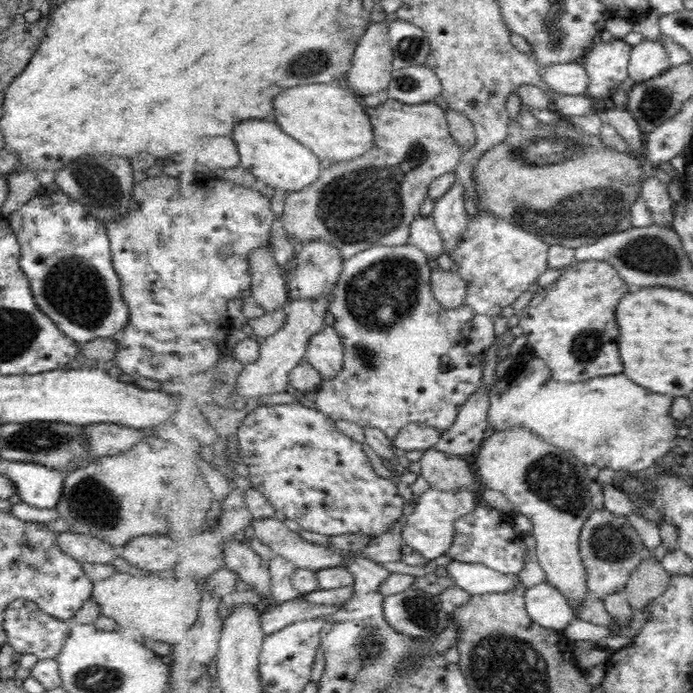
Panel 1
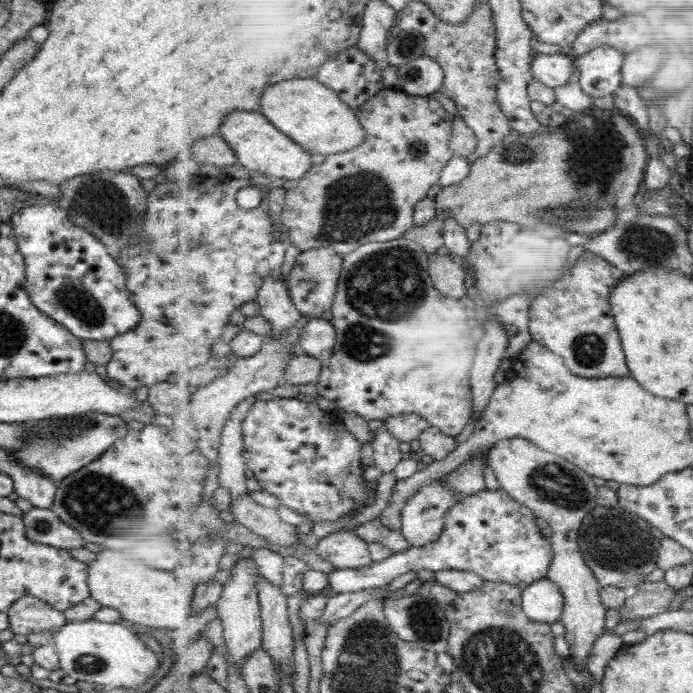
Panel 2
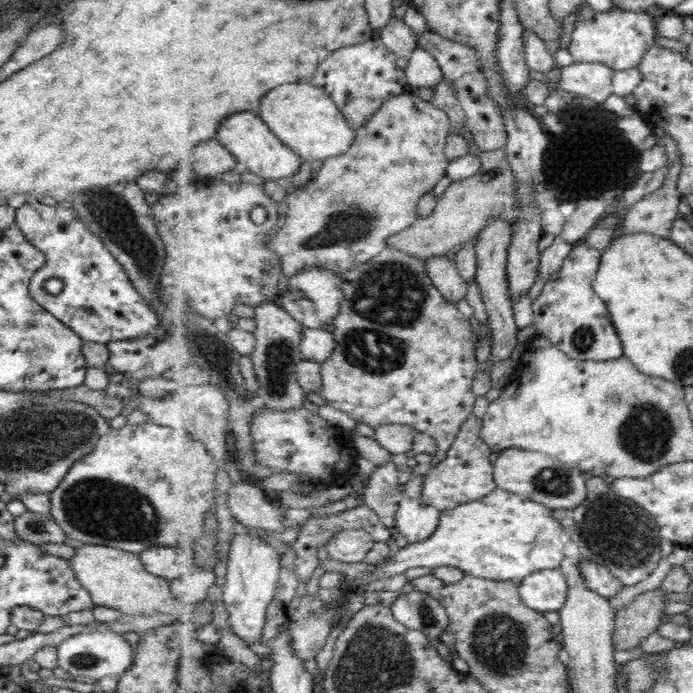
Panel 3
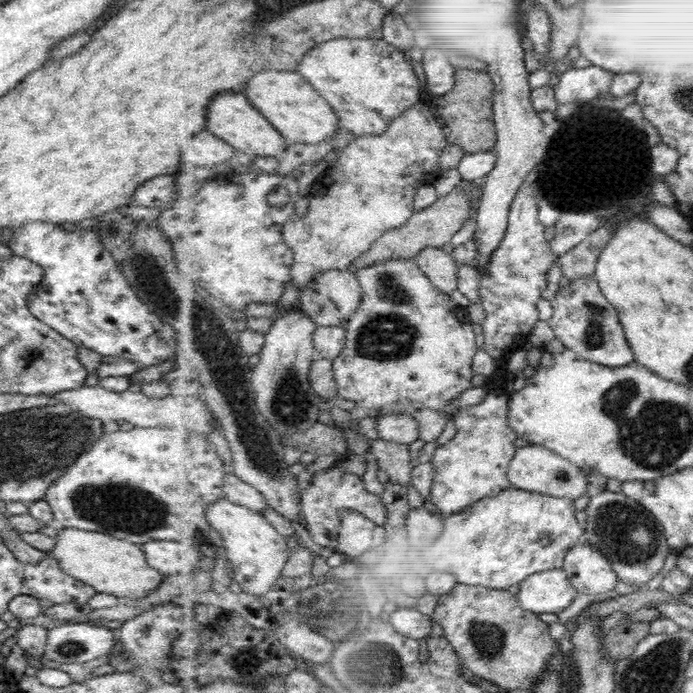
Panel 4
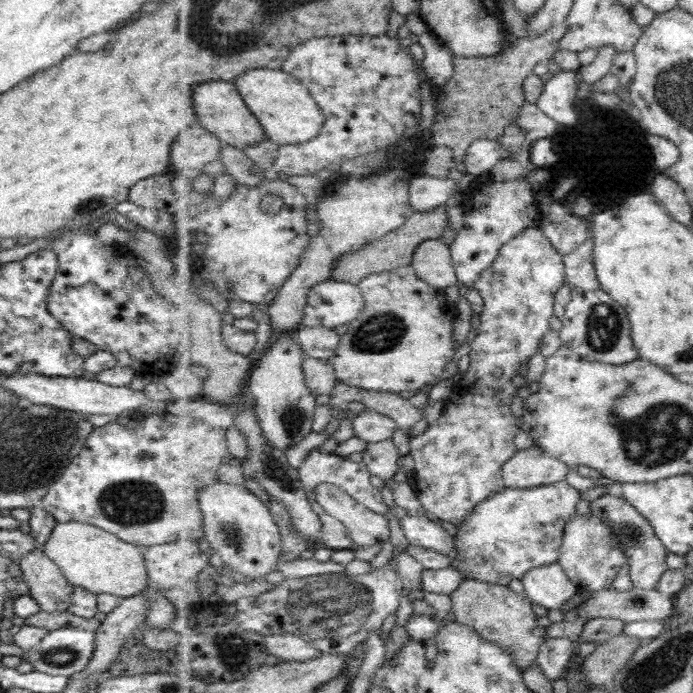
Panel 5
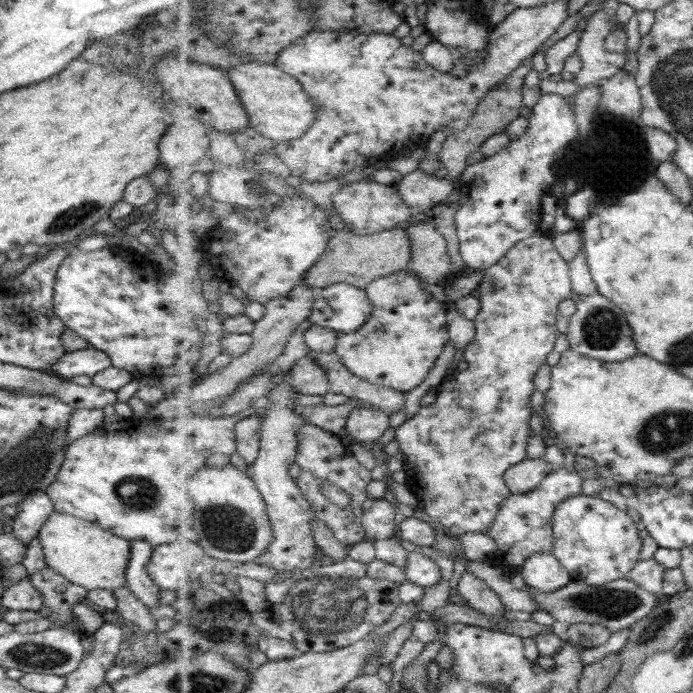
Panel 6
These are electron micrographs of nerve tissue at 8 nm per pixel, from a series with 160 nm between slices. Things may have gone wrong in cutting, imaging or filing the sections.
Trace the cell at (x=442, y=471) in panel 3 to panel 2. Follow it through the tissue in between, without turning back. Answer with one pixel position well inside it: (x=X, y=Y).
(x=469, y=479)

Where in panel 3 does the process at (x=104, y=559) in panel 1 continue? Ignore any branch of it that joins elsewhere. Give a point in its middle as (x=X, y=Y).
(x=31, y=528)

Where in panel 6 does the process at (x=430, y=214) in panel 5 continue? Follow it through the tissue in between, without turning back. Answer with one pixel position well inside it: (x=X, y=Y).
(x=350, y=259)

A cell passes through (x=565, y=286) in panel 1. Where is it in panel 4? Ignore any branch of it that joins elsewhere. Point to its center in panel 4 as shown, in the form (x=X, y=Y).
(x=585, y=321)

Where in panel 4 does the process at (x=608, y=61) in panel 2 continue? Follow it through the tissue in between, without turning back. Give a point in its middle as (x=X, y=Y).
(x=576, y=86)

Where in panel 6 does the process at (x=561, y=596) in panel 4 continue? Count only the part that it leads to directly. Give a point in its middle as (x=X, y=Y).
(x=544, y=572)

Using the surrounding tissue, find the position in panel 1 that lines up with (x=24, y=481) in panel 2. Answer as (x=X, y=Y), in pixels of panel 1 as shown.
(x=20, y=486)

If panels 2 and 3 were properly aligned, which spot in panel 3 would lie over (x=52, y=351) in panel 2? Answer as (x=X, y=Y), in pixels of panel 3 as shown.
(x=50, y=350)

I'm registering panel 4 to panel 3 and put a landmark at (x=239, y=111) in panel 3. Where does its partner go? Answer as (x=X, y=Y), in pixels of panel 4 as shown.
(x=235, y=102)

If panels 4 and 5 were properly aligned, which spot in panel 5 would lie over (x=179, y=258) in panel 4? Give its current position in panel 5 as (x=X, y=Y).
(x=176, y=256)

